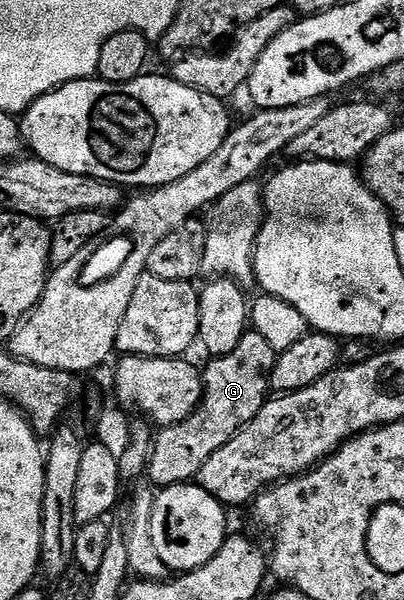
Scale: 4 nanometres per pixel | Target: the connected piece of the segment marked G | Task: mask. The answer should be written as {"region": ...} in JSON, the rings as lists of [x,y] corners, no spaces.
{"region":[[[249,329],[231,353],[210,358],[210,363],[204,364],[205,392],[195,413],[156,432],[147,464],[147,479],[154,488],[164,489],[196,480],[211,453],[219,453],[235,433],[257,416],[265,400],[270,398],[271,369],[275,369],[278,354],[258,331]]]}

